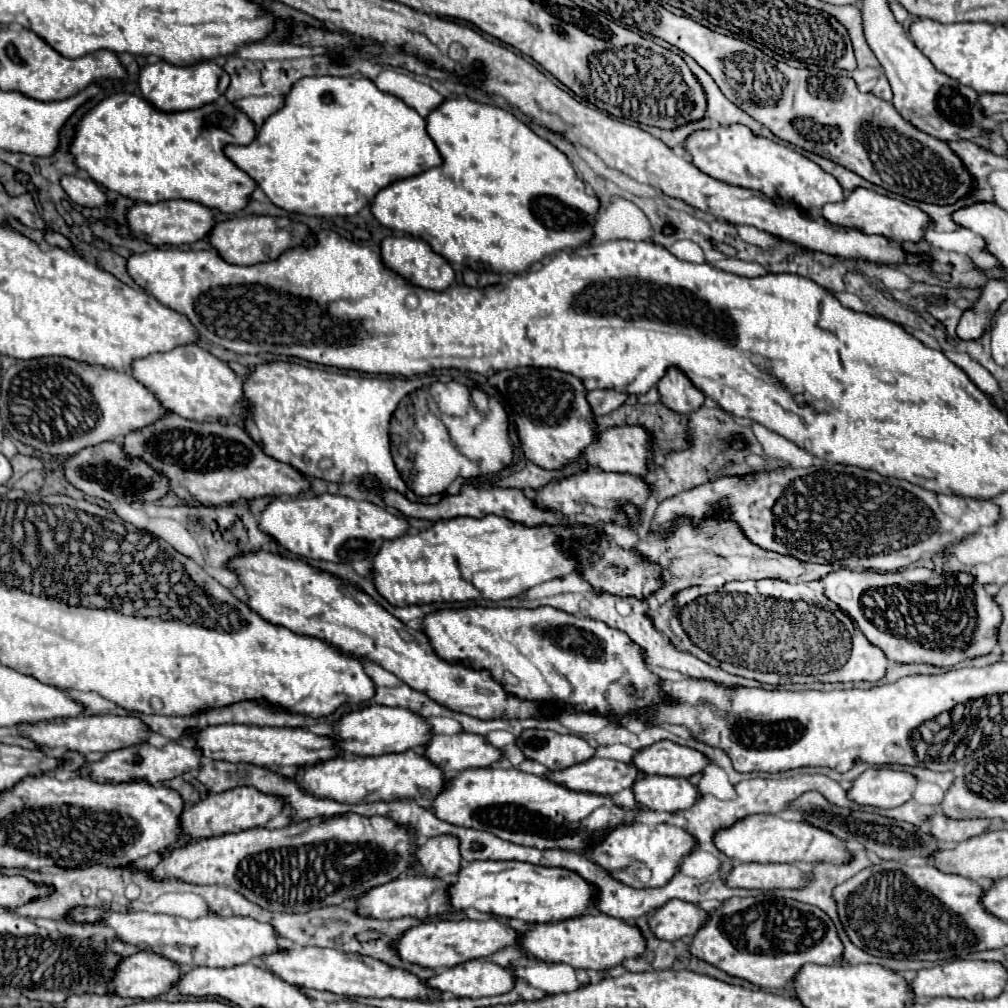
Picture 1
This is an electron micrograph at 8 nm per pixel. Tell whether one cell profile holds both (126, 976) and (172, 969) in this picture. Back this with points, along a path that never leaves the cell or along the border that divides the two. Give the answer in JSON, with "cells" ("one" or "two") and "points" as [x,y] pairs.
{"cells":"one","points":[[149,973]]}

